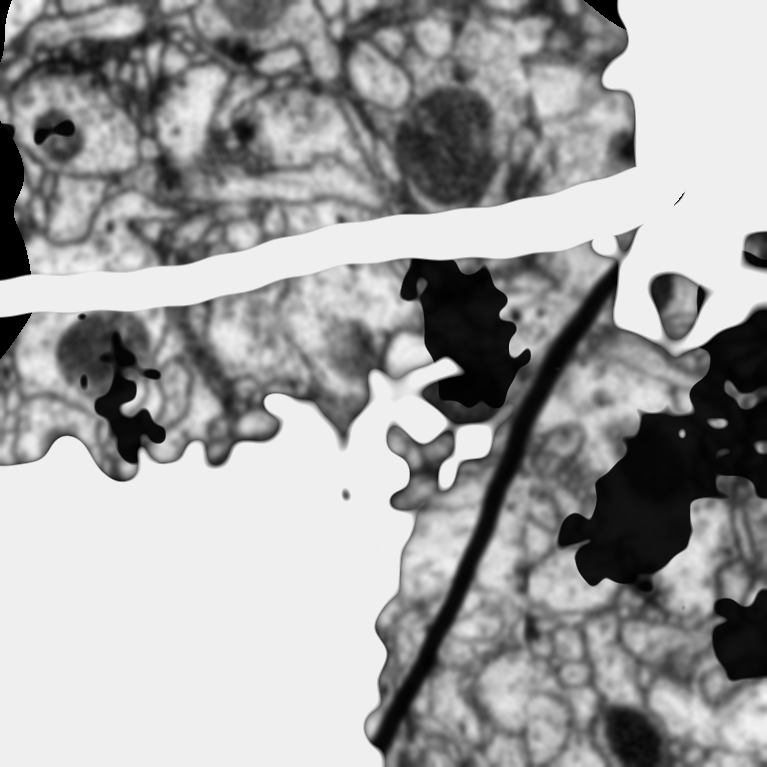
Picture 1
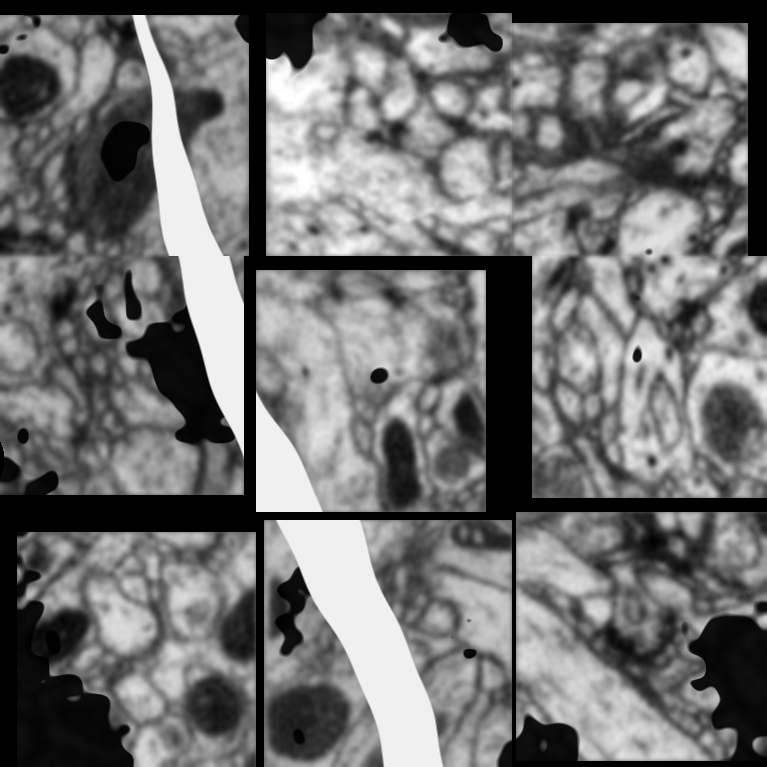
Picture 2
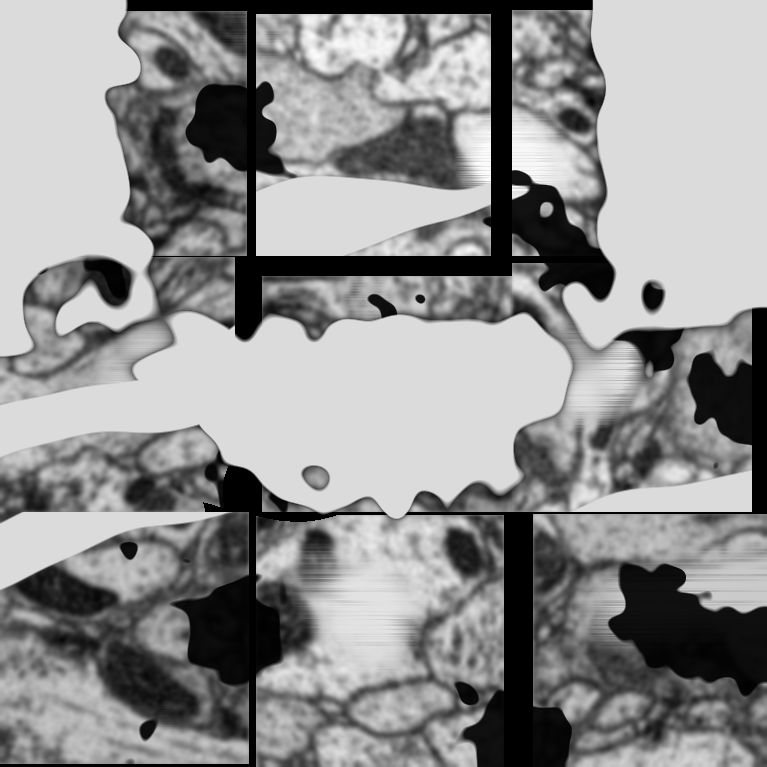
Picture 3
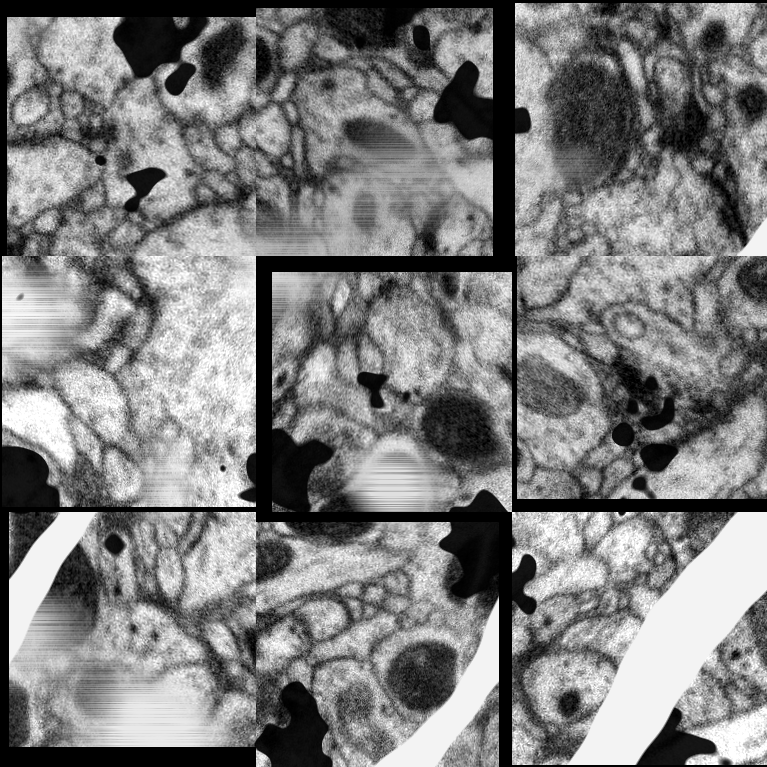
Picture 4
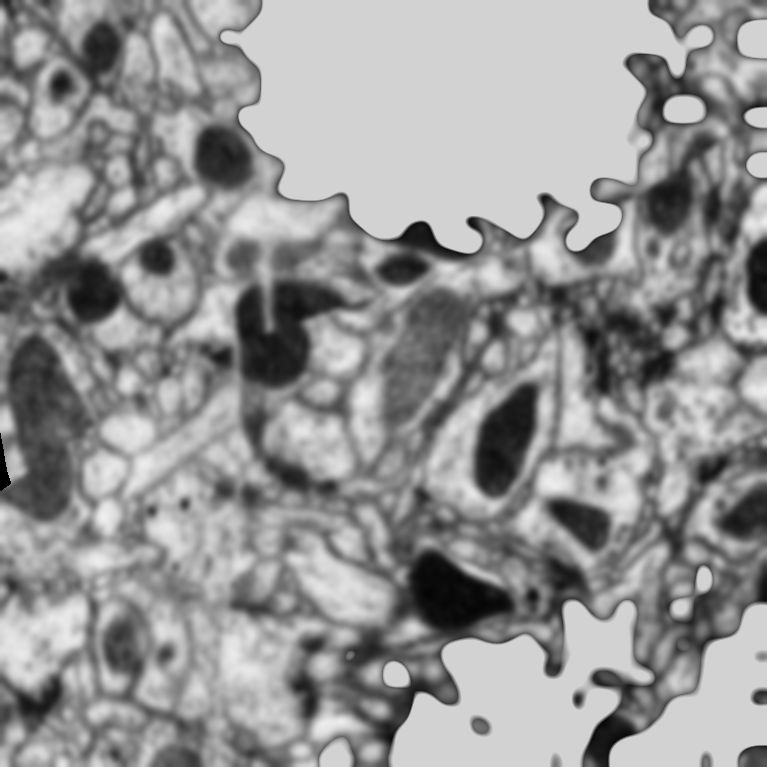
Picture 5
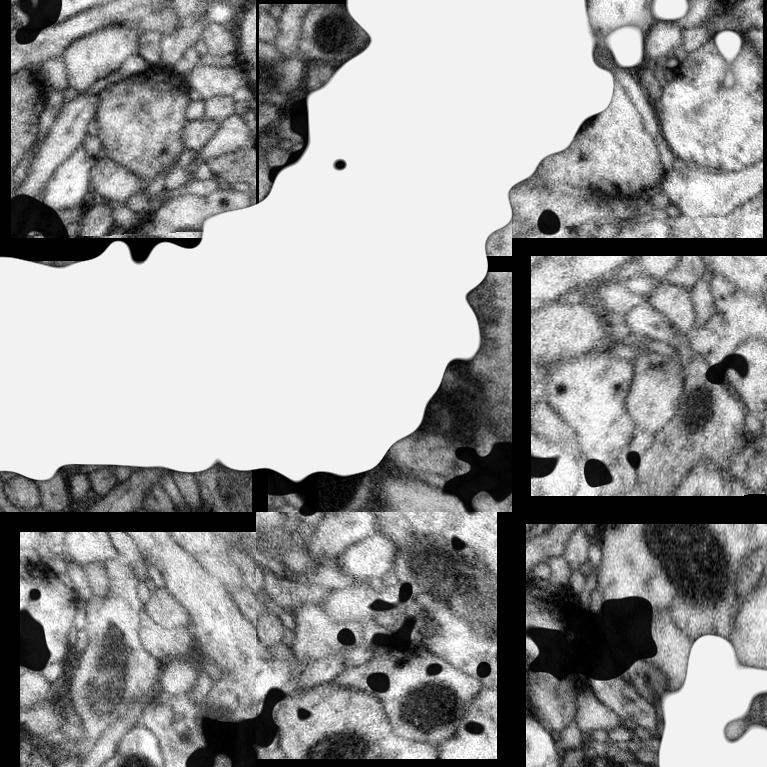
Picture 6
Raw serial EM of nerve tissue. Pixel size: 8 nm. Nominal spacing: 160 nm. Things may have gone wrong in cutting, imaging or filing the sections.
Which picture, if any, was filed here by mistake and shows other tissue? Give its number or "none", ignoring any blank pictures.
3

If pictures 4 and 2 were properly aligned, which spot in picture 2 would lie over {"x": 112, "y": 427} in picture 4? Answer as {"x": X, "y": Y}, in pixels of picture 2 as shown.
{"x": 472, "y": 208}

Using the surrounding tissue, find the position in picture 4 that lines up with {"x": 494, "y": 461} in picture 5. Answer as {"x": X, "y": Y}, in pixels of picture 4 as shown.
{"x": 278, "y": 321}

